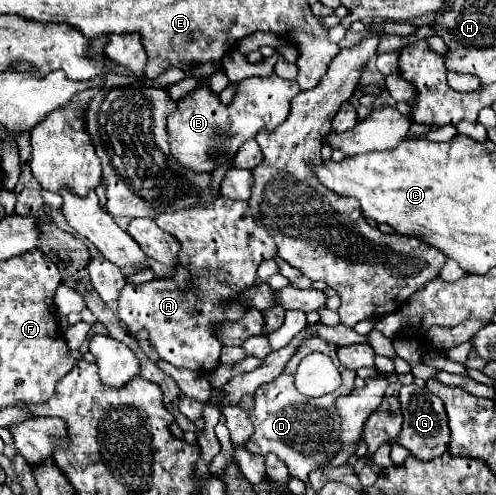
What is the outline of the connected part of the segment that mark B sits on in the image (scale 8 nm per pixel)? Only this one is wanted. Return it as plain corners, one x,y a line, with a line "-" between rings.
275,73
269,77
247,77
233,83
235,95
229,105
223,105
219,95
199,83
183,99
177,101
177,109
167,117
169,149
171,155
193,173
213,173
223,163
231,161
239,147
255,139
263,129
273,131
289,115
289,103
299,93
297,81
281,79

